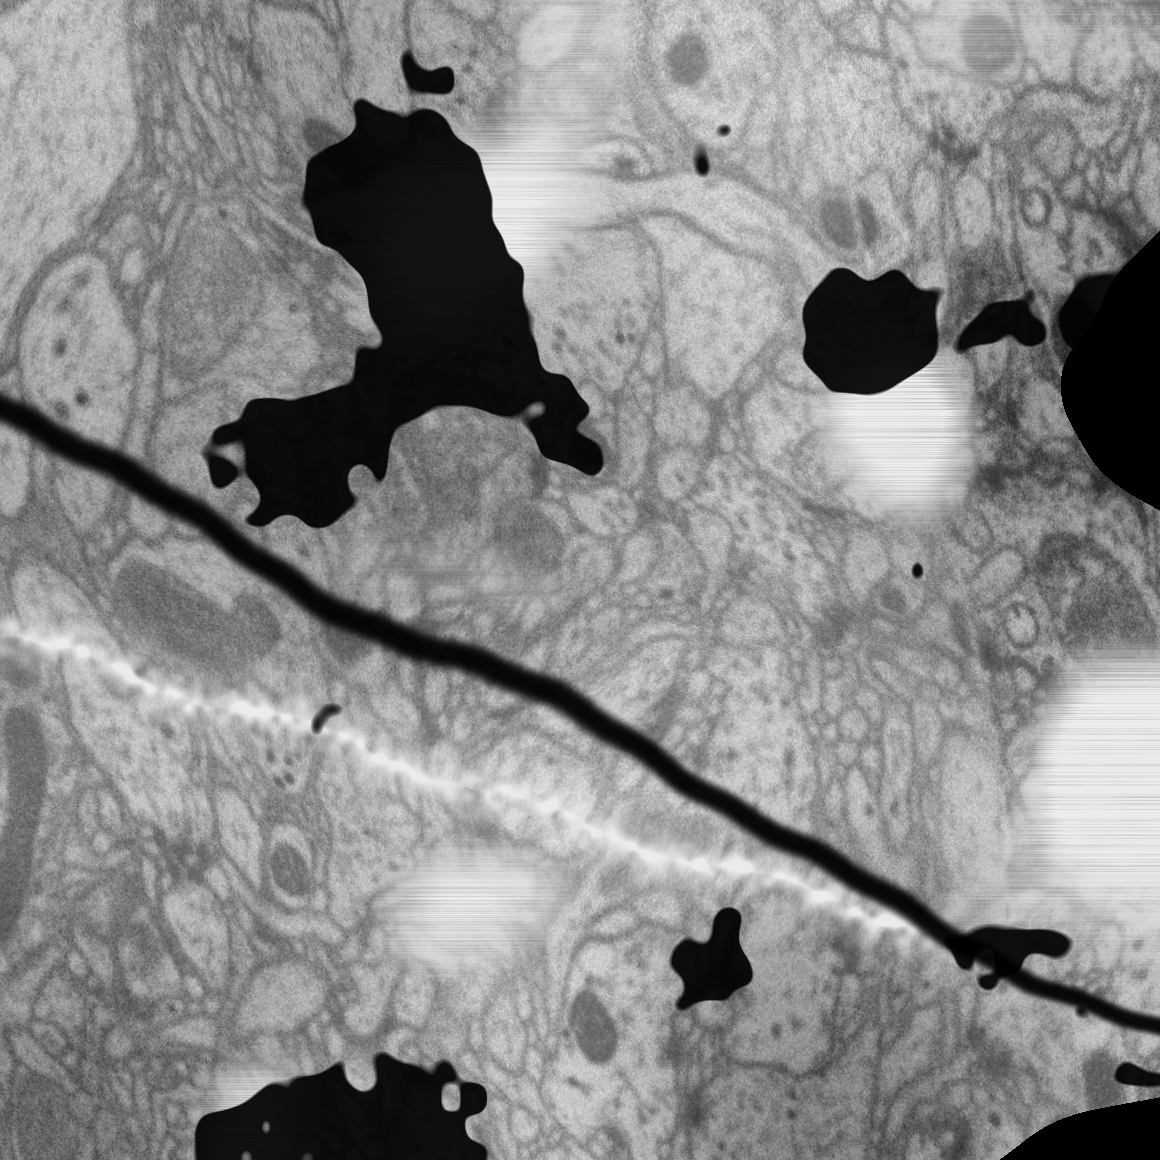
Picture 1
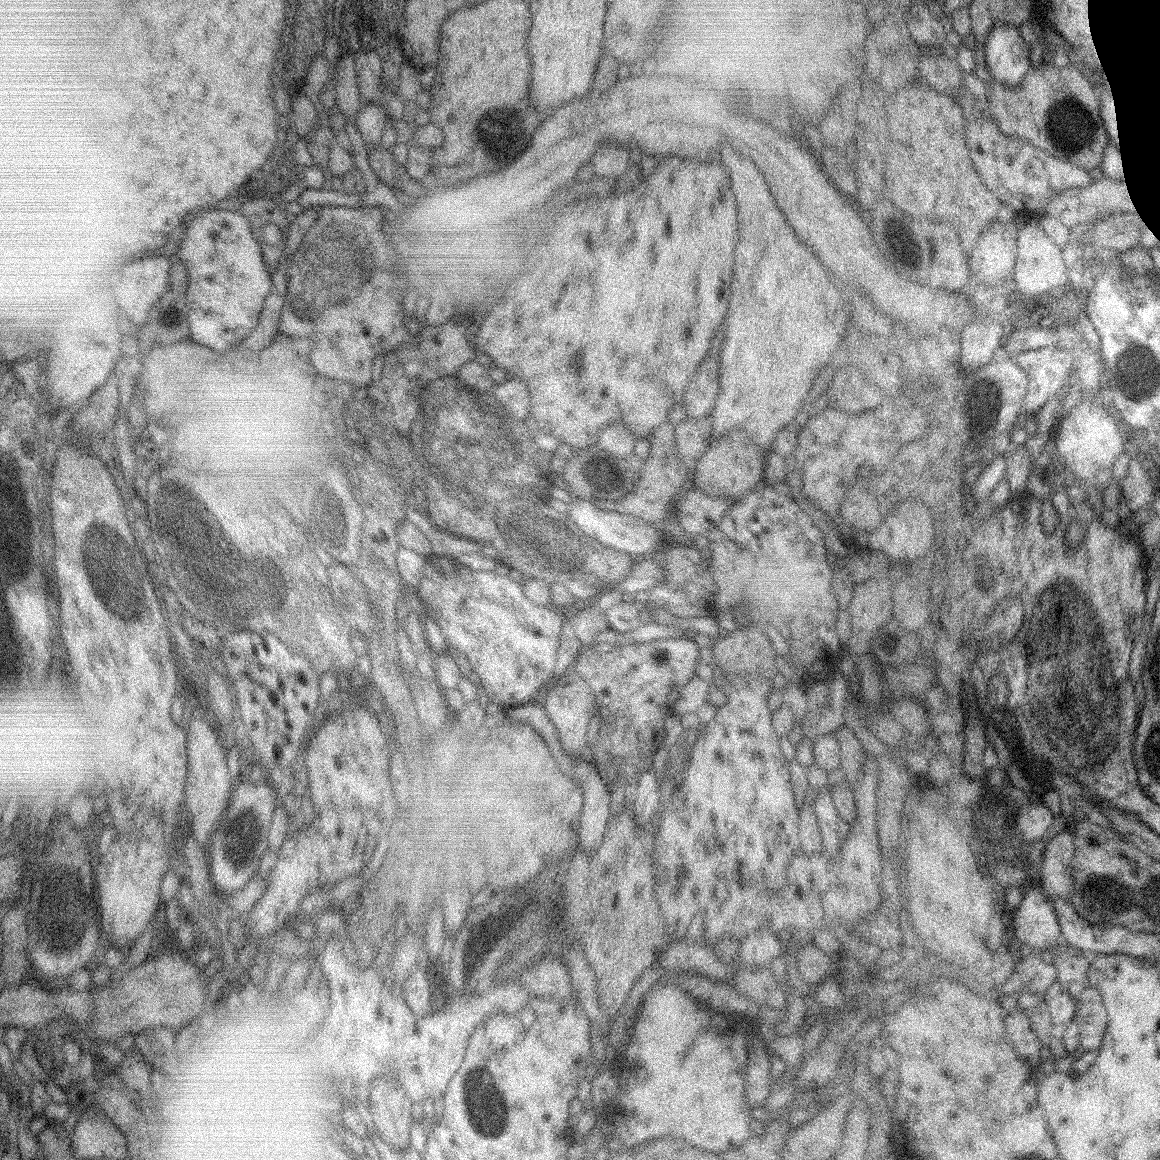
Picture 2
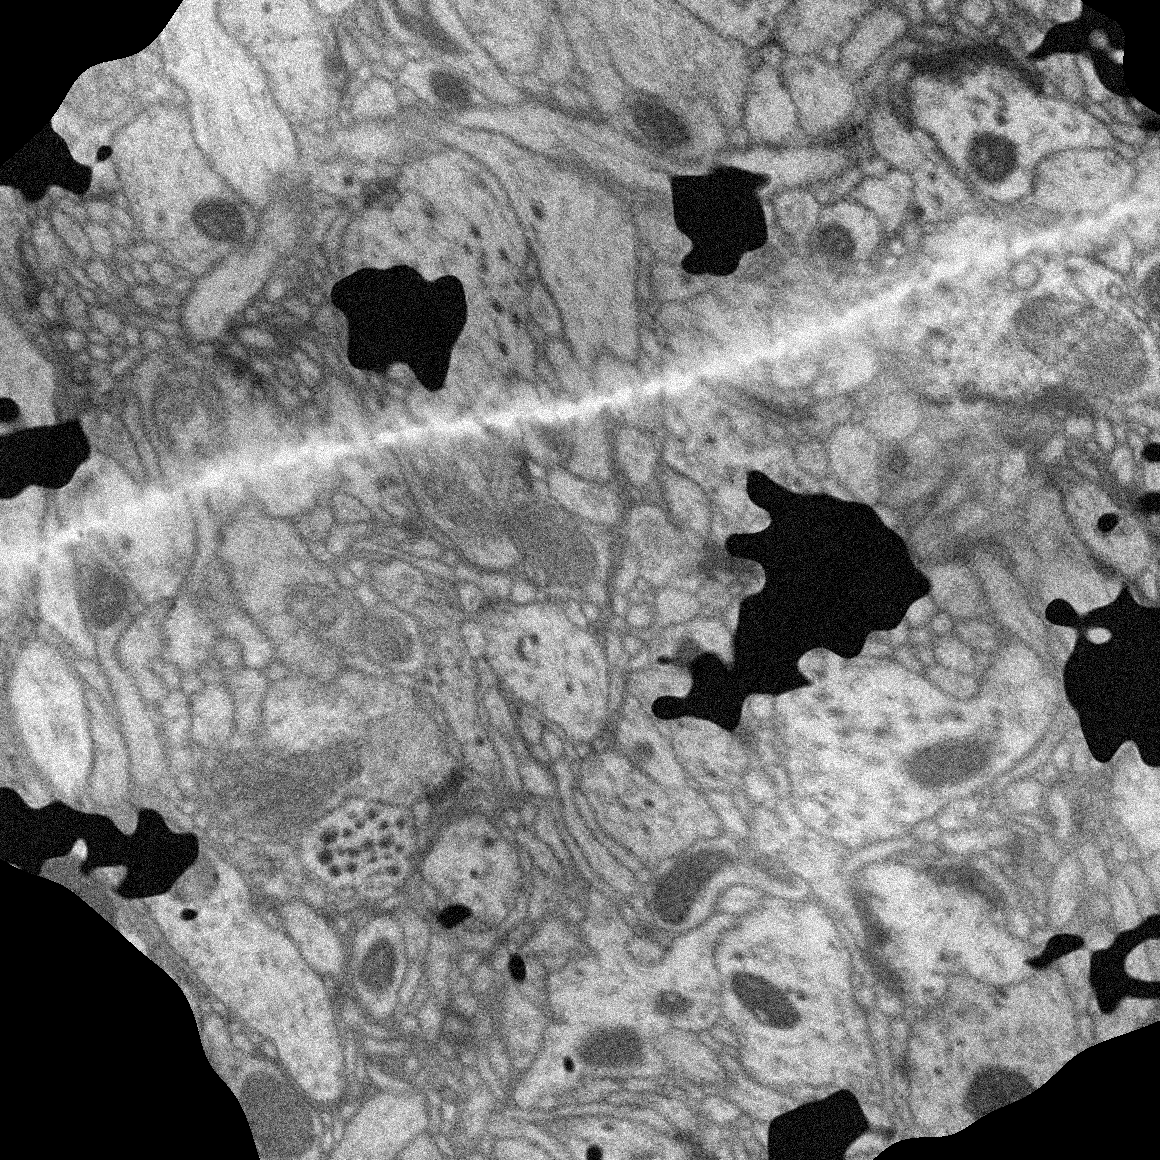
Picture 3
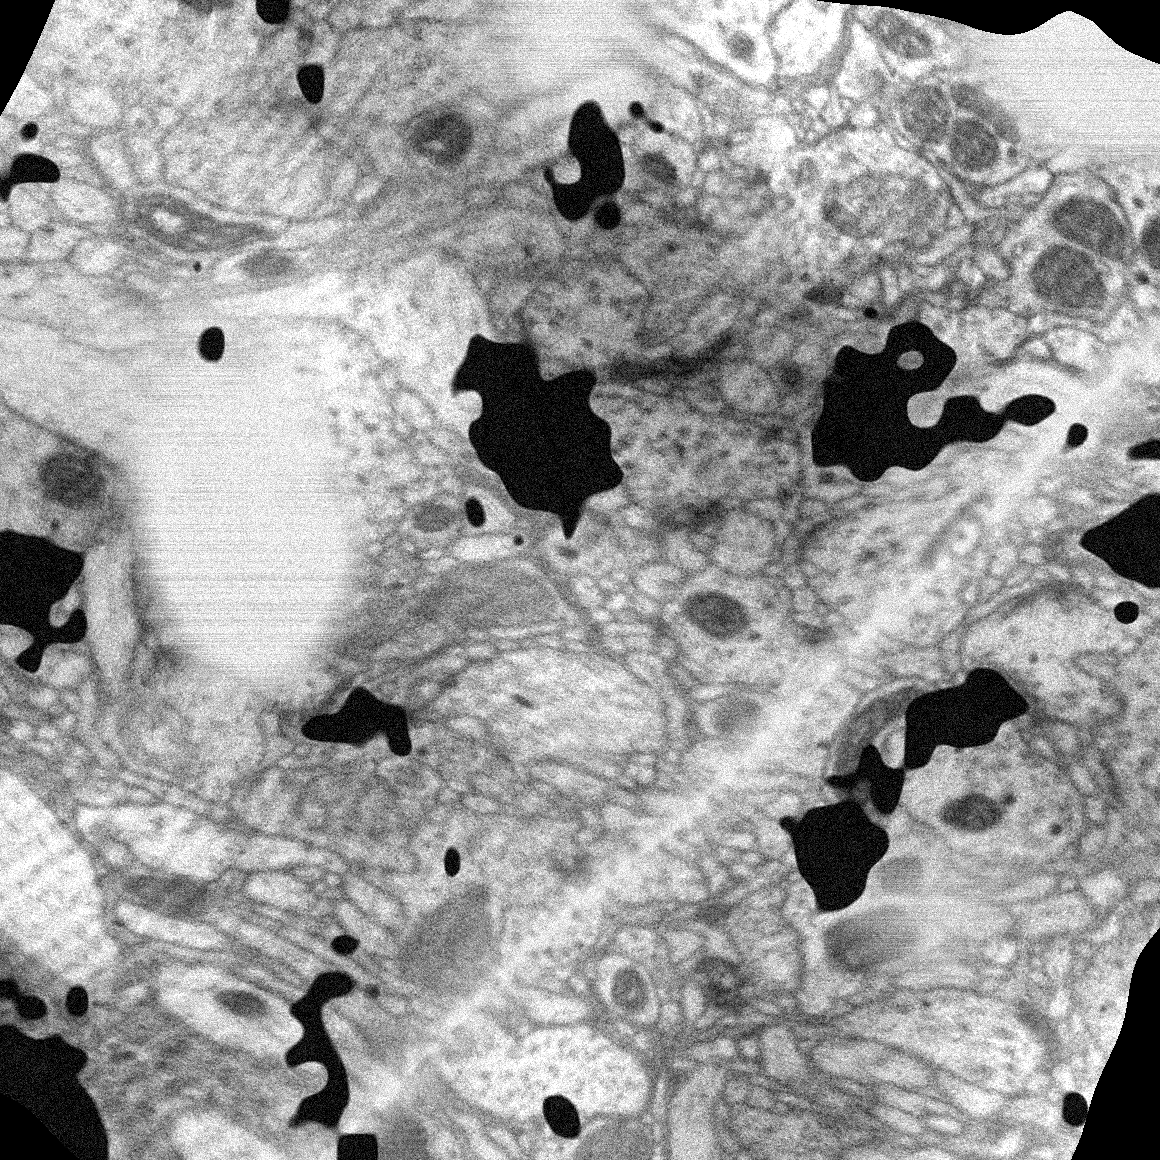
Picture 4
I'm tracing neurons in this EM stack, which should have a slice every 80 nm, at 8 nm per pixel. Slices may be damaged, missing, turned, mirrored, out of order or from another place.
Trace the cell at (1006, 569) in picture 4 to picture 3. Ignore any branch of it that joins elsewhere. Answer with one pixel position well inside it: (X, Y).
(958, 815)

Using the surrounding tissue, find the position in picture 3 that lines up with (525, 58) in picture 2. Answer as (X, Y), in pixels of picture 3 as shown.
(204, 148)

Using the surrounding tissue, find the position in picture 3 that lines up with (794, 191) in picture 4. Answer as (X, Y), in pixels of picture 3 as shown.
(995, 287)

